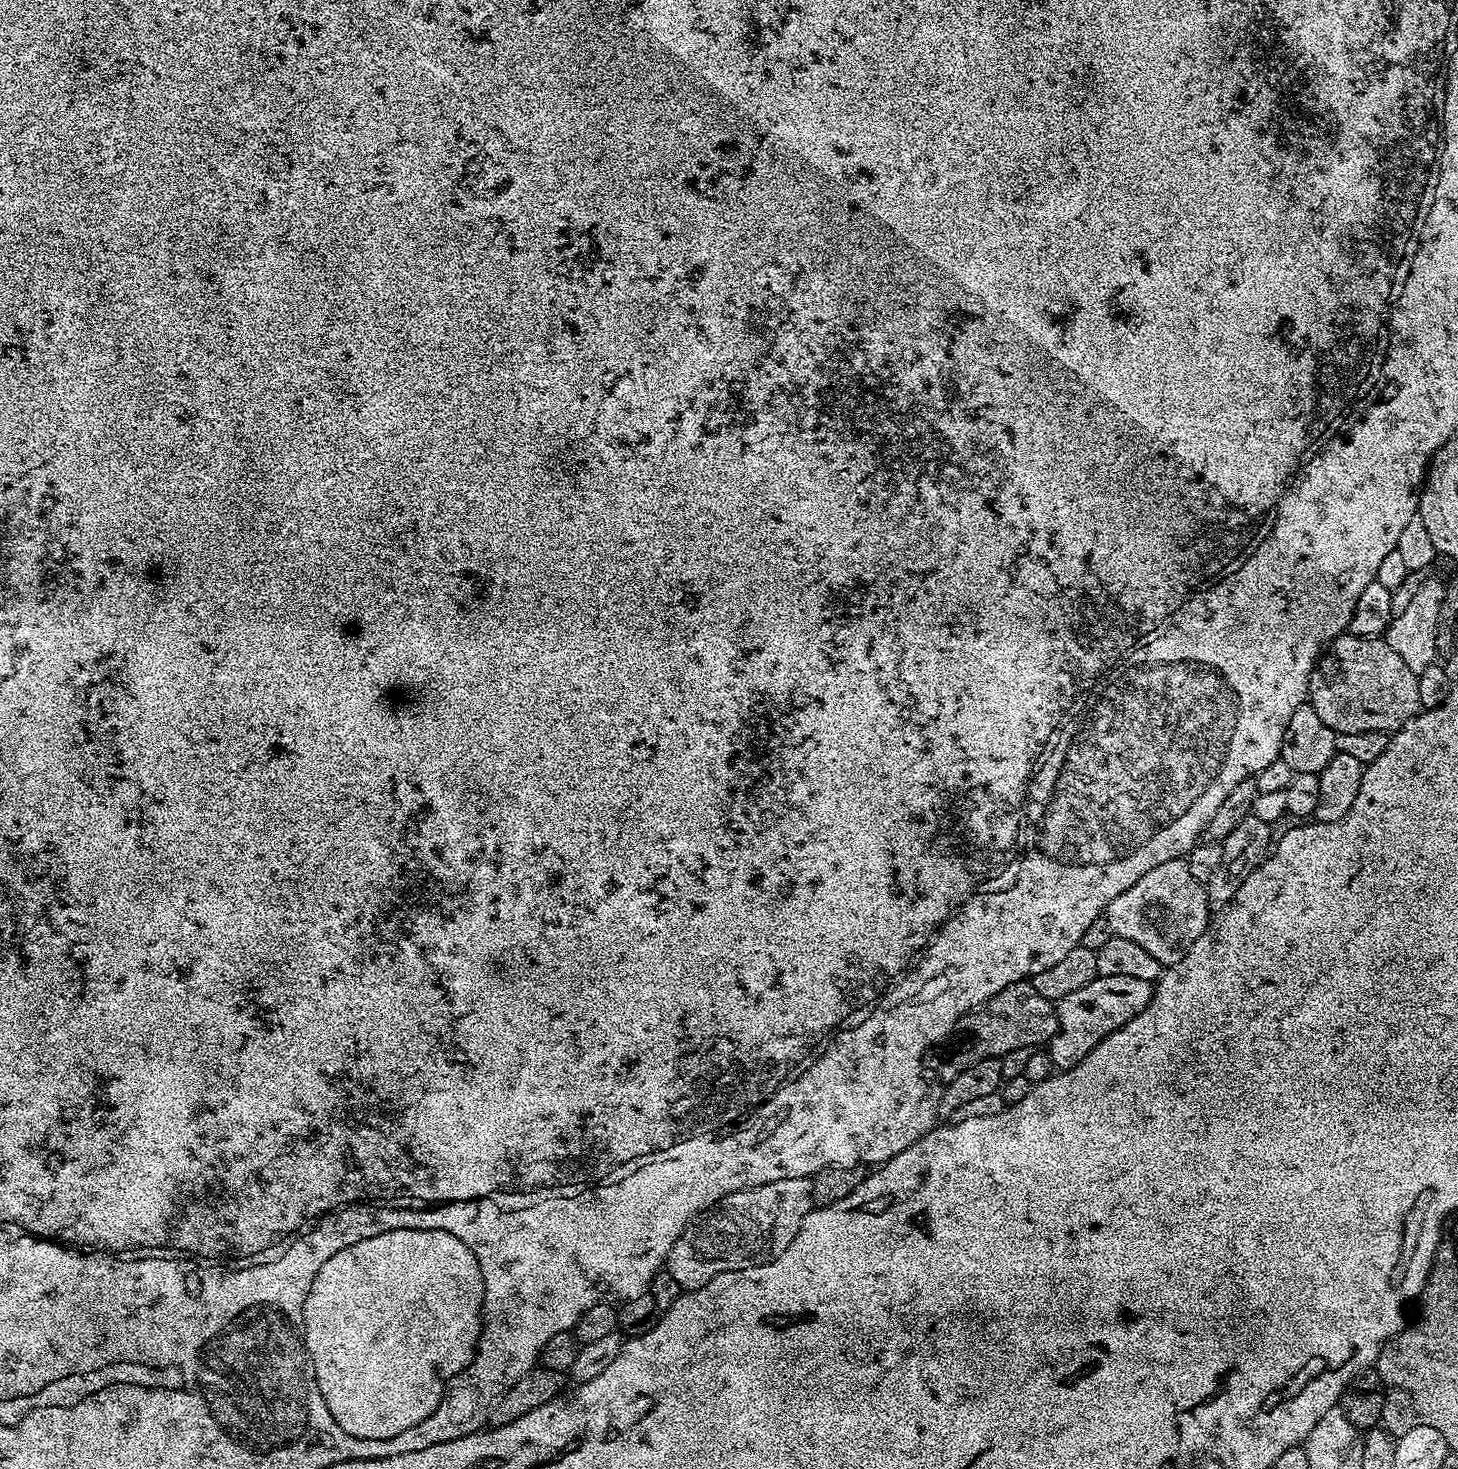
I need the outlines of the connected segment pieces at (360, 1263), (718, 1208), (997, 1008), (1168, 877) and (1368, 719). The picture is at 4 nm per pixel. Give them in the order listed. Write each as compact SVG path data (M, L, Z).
M399 1228L346 1246L318 1270L304 1303L304 1345L330 1418L354 1438L385 1440L426 1422L442 1402L448 1381L476 1356L484 1283L478 1258L446 1230Z
M807 1176L802 1178L782 1178L778 1182L766 1182L762 1186L747 1188L741 1192L722 1198L713 1208L701 1212L674 1242L666 1261L666 1271L678 1282L681 1290L691 1290L706 1286L710 1278L726 1274L730 1270L746 1270L754 1266L769 1264L778 1258L794 1242L794 1234L802 1226L806 1214L813 1210L812 1182Z
M1030 982L1011 984L1006 986L1006 990L998 990L998 994L977 1006L973 1012L967 1012L956 1023L948 1039L935 1049L935 1075L947 1082L958 1078L958 1074L974 1066L974 1062L982 1062L991 1056L999 1058L1019 1048L1039 1049L1054 1038L1057 1030L1056 1004L1042 998Z
M1187 859L1162 862L1150 874L1142 874L1130 890L1122 890L1106 909L1106 919L1113 936L1130 938L1142 950L1158 958L1161 966L1178 962L1208 928L1210 909L1205 885L1190 874Z
M1341 634L1332 641L1330 652L1336 655L1336 673L1327 680L1320 670L1313 671L1308 683L1307 703L1311 704L1314 714L1330 726L1338 734L1362 734L1362 730L1378 730L1389 734L1400 728L1410 717L1421 711L1418 698L1418 673L1410 670L1406 662L1402 662L1399 654L1390 650L1387 639L1358 638Z

